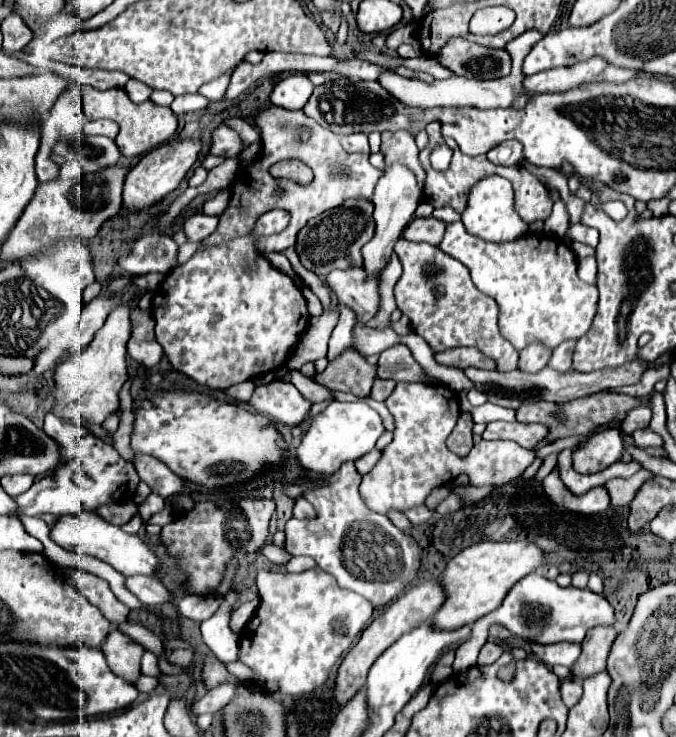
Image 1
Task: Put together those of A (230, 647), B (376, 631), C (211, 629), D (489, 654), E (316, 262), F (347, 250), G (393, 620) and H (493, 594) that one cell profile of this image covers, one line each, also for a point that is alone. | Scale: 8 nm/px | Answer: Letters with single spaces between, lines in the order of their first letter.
A C
B G
D
E F
H

